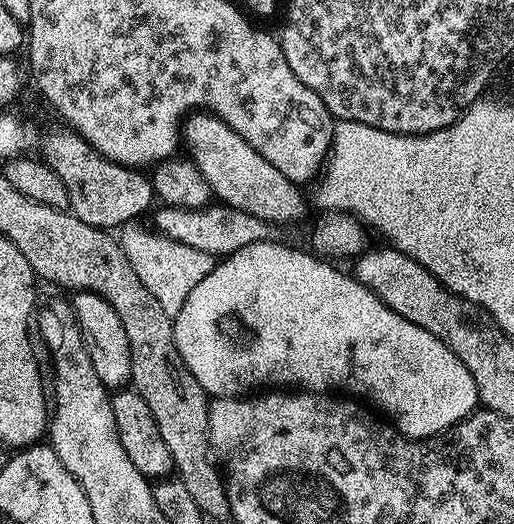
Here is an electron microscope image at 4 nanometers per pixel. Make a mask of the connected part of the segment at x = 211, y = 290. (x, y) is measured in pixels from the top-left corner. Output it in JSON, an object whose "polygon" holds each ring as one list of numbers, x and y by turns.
{"polygon":[[277,242,252,243,239,249,233,255,224,256,213,266,211,273,207,273,207,277,203,277,203,281,199,281,199,285,195,285,195,289,191,289,187,301,183,301,183,309,179,309,179,313,173,316,173,332,175,333,175,345,179,349,179,357,183,357,187,369,191,369,195,381,199,381,199,385,205,390,206,395,210,397,241,397,257,389,252,389,252,387,257,387,260,383,273,383,269,385,294,383,292,386,302,391,344,393,346,396,356,397,368,404,370,408,376,409,409,439,430,439,433,435,438,435,440,431,454,427,456,423,463,421,478,410,479,400,475,381,471,377,467,365,463,365,463,361,459,361,459,357,455,357,455,353,451,353,451,349,447,349,447,345,443,345,443,341,439,341,439,337,427,333,427,329,419,329,419,325,411,325,411,321,407,321,407,317,399,317,399,313,395,313,395,309,383,305,383,301,379,301,379,297,375,297,375,293,371,293,371,289,364,287,360,281,353,278,352,274,345,272,344,275,337,268,340,266,334,265,308,250,300,251,297,247,287,247,285,244]]}

